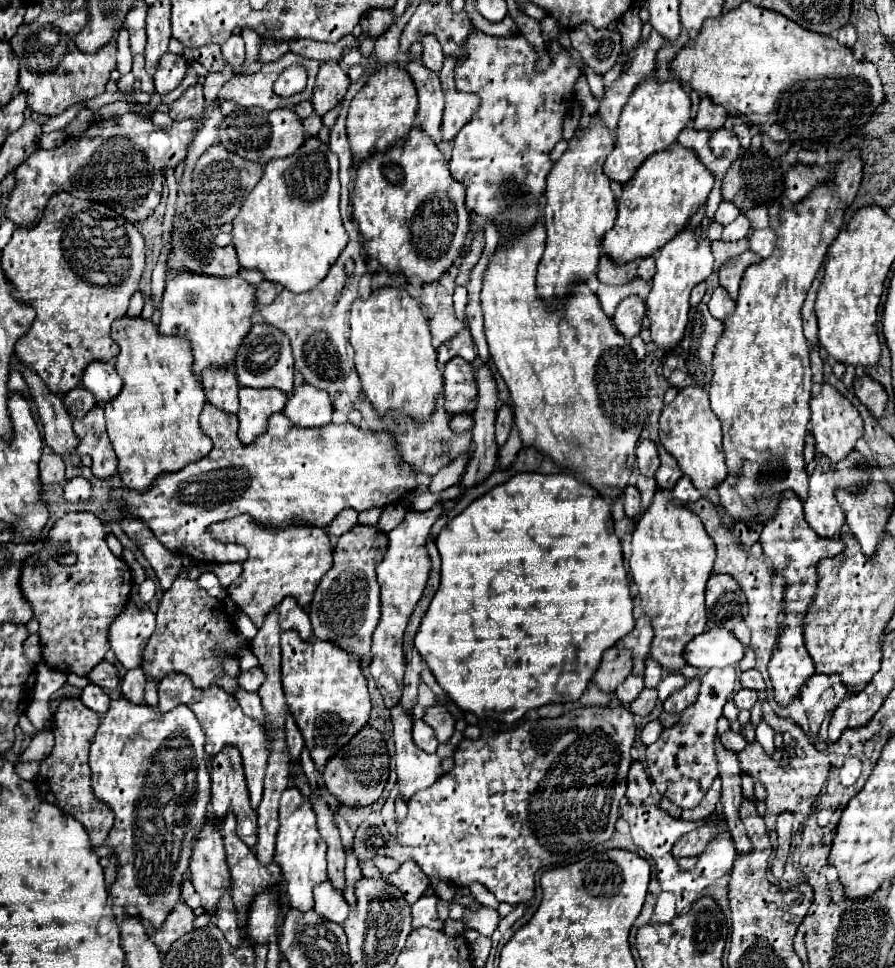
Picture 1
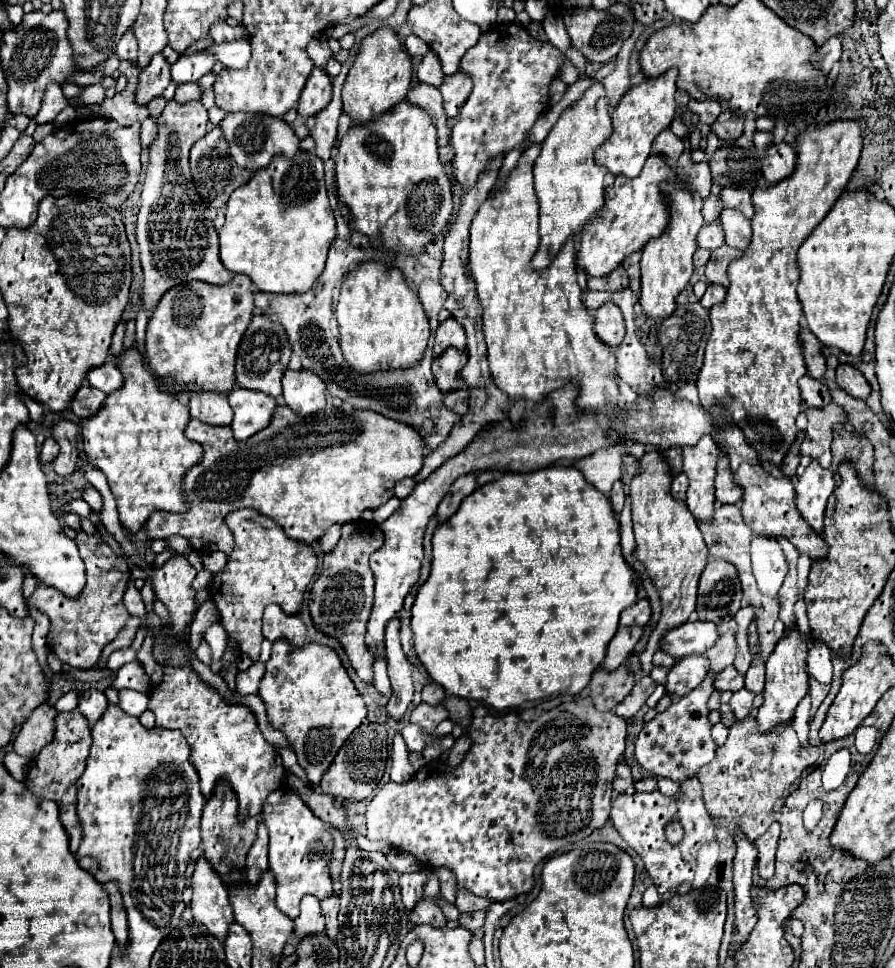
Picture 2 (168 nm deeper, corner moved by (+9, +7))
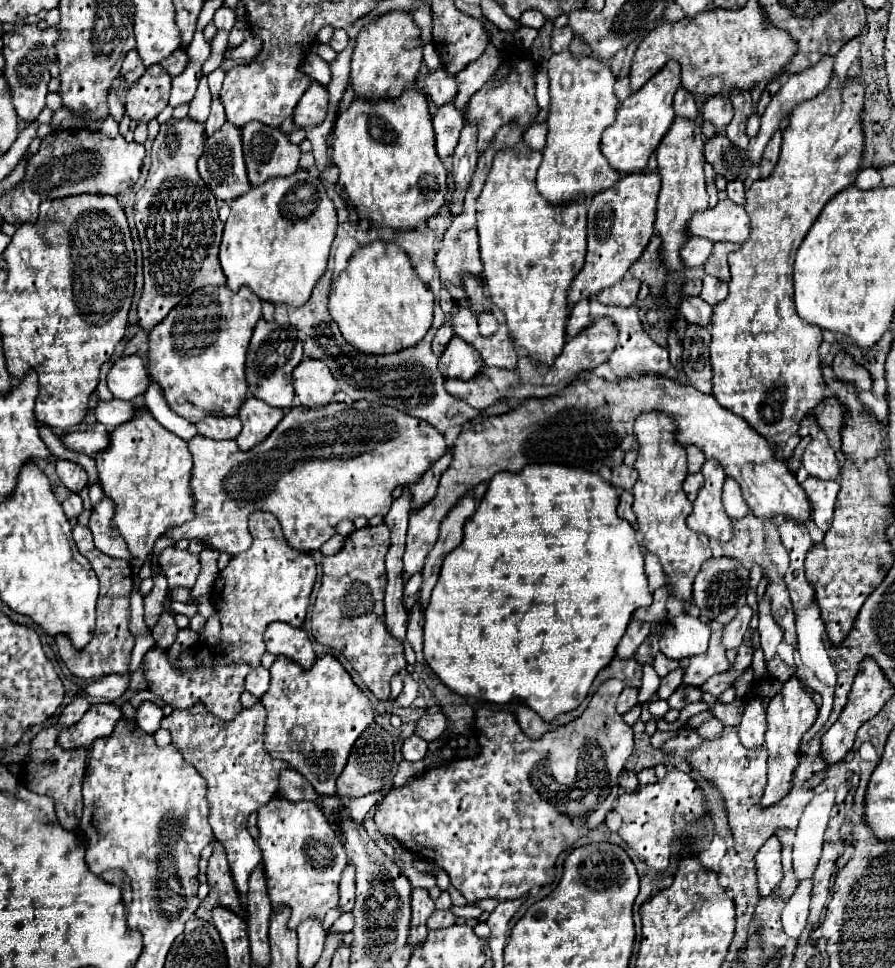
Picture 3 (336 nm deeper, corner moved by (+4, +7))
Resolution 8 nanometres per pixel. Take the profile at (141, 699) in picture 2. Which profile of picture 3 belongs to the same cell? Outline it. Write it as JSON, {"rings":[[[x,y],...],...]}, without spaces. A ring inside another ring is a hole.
{"rings":[[[143,701],[135,713],[135,721],[145,733],[155,733],[159,729],[161,717],[163,717],[163,709],[157,707],[153,701]]]}

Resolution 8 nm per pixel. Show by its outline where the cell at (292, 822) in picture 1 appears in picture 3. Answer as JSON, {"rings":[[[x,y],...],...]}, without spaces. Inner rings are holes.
{"rings":[[[273,797],[269,803],[265,803],[265,807],[257,811],[257,815],[259,815],[259,821],[257,821],[259,847],[263,853],[263,867],[267,875],[267,891],[271,897],[271,905],[275,909],[281,905],[291,907],[291,919],[289,919],[291,929],[295,929],[301,921],[305,921],[311,915],[325,917],[325,913],[339,903],[339,879],[347,865],[347,857],[345,857],[343,843],[339,841],[337,833],[325,819],[323,811],[313,801],[293,803],[281,797]]]}

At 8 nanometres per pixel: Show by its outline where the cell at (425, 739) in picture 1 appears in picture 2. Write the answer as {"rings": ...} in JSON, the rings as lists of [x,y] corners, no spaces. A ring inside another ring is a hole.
{"rings":[[[412,723],[404,725],[402,737],[404,737],[404,741],[406,741],[408,751],[422,751],[422,749],[426,747],[426,741],[428,741],[428,733],[426,733],[422,727],[416,727],[416,725],[412,725]]]}

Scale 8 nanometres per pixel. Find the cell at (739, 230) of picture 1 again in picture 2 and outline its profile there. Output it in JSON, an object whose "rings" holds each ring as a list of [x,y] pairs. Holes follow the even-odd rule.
{"rings":[[[710,223],[710,225],[704,225],[696,237],[696,243],[698,243],[698,249],[708,249],[708,251],[714,251],[718,249],[720,245],[724,245],[724,235],[720,235],[720,227],[716,227],[716,223]]]}

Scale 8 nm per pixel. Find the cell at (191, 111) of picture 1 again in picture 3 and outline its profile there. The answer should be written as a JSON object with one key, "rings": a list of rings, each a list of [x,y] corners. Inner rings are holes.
{"rings":[[[185,117],[171,119],[161,125],[159,135],[153,141],[151,149],[151,169],[145,185],[137,191],[135,199],[135,225],[143,249],[143,271],[145,271],[145,291],[139,299],[139,325],[145,331],[151,331],[167,313],[183,299],[185,293],[191,293],[203,285],[225,285],[225,275],[219,265],[219,243],[223,233],[223,223],[217,215],[217,199],[205,187],[203,179],[197,173],[197,159],[203,153],[205,143],[205,125]]]}

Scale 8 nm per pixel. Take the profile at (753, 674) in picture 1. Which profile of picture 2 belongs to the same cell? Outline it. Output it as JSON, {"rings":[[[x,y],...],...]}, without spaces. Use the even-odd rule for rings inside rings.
{"rings":[[[732,665],[730,667],[726,667],[724,671],[722,671],[722,675],[720,677],[716,677],[716,681],[714,681],[714,687],[718,689],[718,691],[738,691],[740,687],[744,687],[744,675],[740,675]]]}

